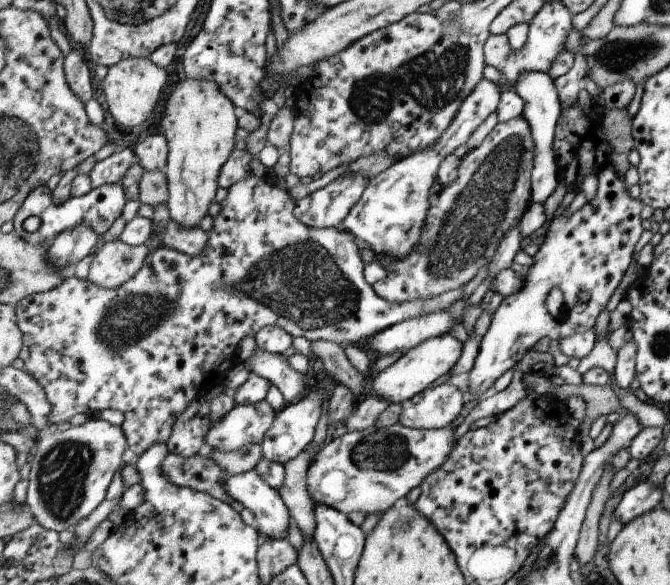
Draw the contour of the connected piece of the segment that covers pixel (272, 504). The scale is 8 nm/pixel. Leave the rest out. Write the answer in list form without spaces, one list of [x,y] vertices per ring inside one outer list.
[[[255,469],[228,475],[225,490],[255,516],[255,527],[261,536],[285,539],[291,528],[291,513],[281,494],[269,486]]]

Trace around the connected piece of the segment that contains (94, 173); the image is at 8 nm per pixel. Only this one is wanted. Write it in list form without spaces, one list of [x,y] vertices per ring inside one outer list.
[[[133,148],[118,149],[106,159],[95,164],[89,172],[93,188],[99,188],[104,184],[121,183],[131,170],[131,166],[138,162],[138,156]]]

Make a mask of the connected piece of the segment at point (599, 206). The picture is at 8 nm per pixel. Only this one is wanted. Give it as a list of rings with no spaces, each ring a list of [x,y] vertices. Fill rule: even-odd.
[[[610,163],[608,167],[606,167],[602,172],[598,173],[598,185],[599,190],[597,190],[597,196],[593,198],[591,201],[587,201],[584,206],[574,212],[570,216],[566,216],[563,214],[559,214],[559,217],[550,220],[550,226],[548,231],[545,233],[545,240],[539,246],[537,253],[534,255],[535,262],[533,262],[533,266],[530,266],[527,270],[527,275],[525,277],[525,286],[519,290],[519,292],[515,292],[515,294],[511,294],[511,296],[507,296],[495,310],[494,315],[491,318],[491,324],[486,332],[486,334],[482,338],[481,348],[479,354],[477,355],[477,360],[475,360],[475,366],[473,366],[473,370],[471,370],[471,394],[483,394],[483,392],[487,392],[495,382],[497,382],[497,378],[501,378],[509,368],[515,367],[527,352],[529,352],[541,338],[545,338],[548,336],[550,339],[559,340],[561,338],[565,338],[565,336],[573,336],[573,334],[577,334],[577,332],[587,332],[587,330],[591,330],[597,324],[597,319],[599,315],[605,311],[607,308],[607,304],[609,304],[609,300],[613,298],[613,294],[615,294],[615,290],[619,288],[619,284],[621,284],[621,280],[625,278],[625,274],[627,274],[627,270],[629,270],[629,266],[631,266],[631,262],[633,262],[633,254],[635,254],[635,246],[637,246],[637,242],[639,242],[639,238],[641,238],[641,234],[643,234],[643,218],[641,217],[641,210],[646,205],[640,197],[633,199],[629,196],[629,189],[625,188],[624,178],[619,178],[619,174],[617,174],[617,170],[615,170],[615,164]]]

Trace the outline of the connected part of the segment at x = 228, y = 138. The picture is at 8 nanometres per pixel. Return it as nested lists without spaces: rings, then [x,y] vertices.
[[[188,77],[173,88],[164,110],[161,126],[168,140],[169,156],[163,171],[169,182],[169,212],[183,228],[193,228],[209,215],[211,202],[217,198],[221,170],[235,150],[240,110],[221,92],[217,82]]]

